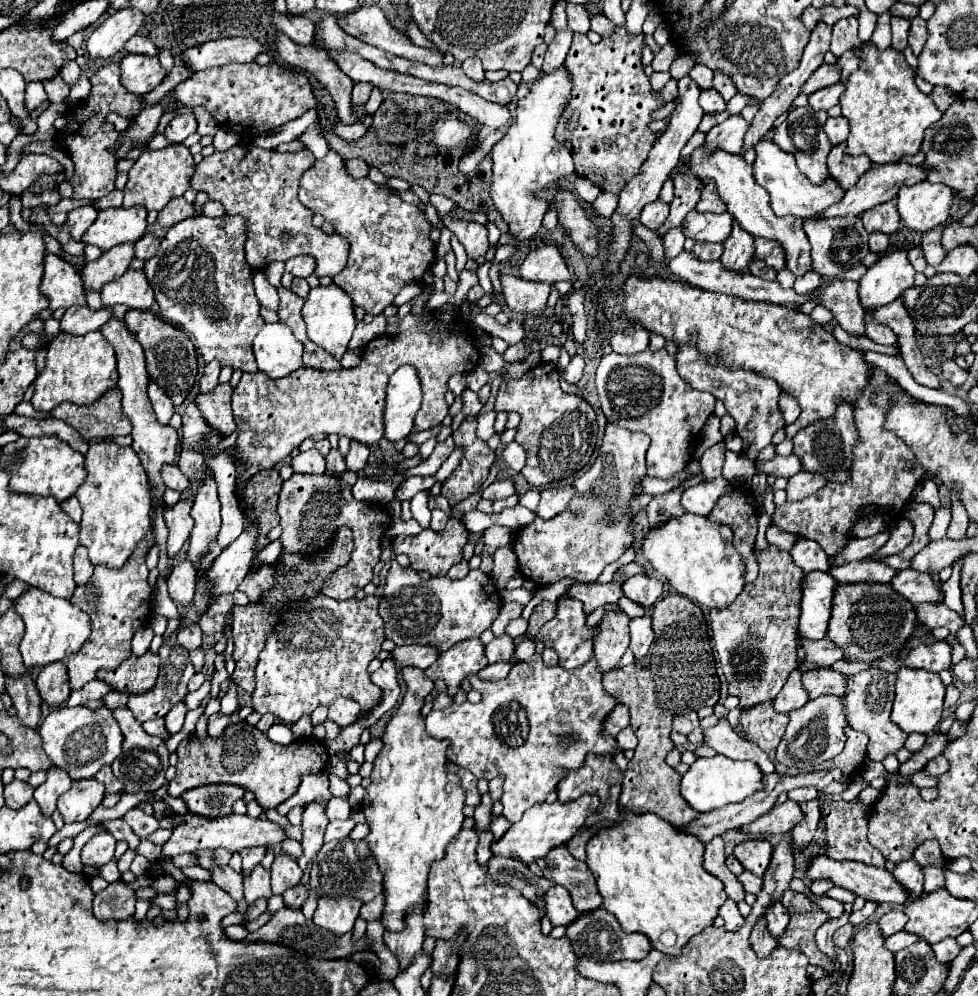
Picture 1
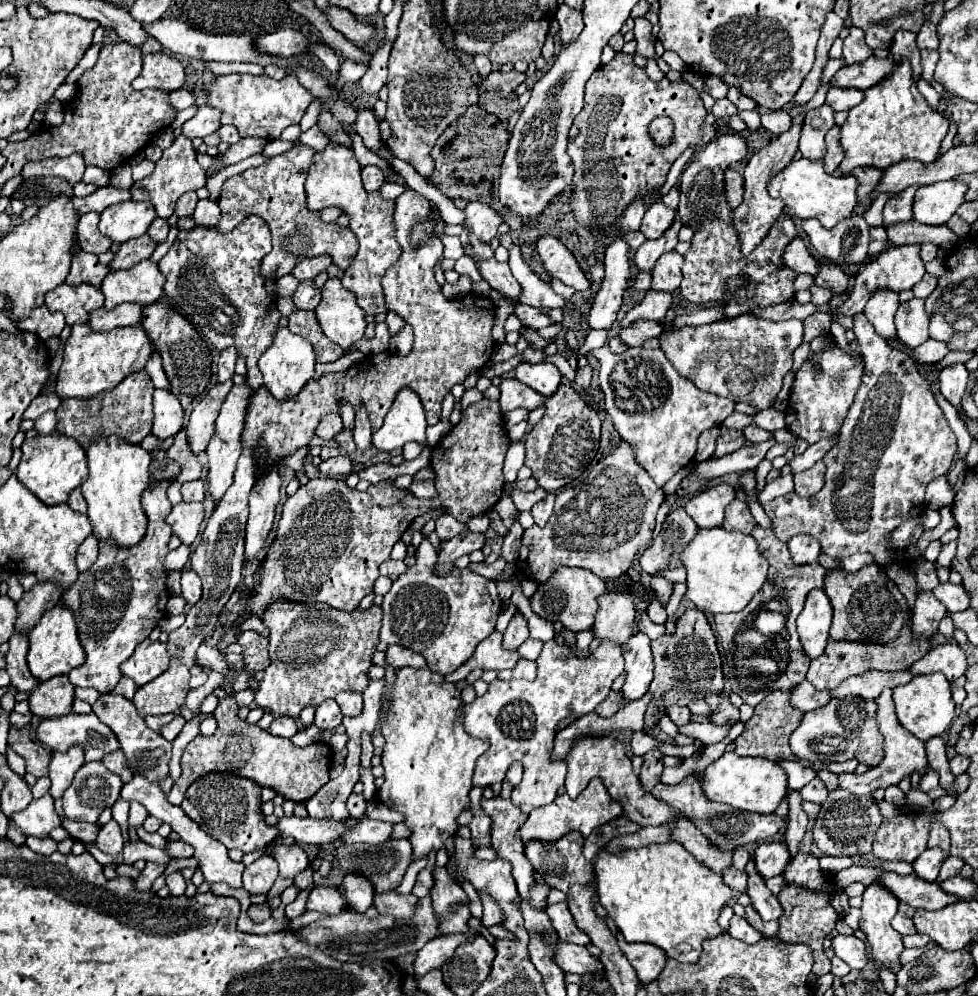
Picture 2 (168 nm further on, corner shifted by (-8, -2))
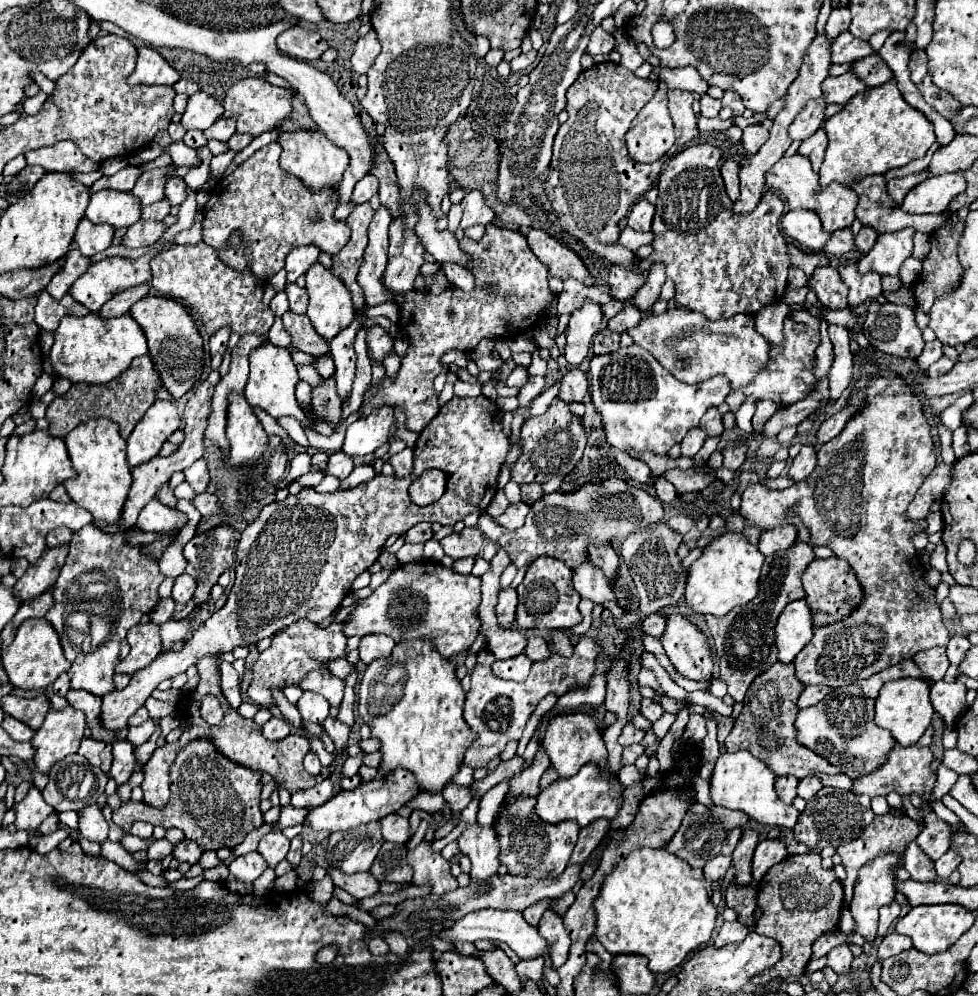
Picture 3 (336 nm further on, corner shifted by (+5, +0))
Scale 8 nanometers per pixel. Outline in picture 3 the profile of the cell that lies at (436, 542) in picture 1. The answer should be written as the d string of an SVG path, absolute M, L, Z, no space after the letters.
M463 528L459 532L453 532L441 540L441 546L447 556L459 560L465 556L479 556L483 548L483 534L479 528Z

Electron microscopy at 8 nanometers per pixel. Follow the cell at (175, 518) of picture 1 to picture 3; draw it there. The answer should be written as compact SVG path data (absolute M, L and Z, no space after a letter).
M153 498L153 502L149 502L141 510L135 524L143 532L167 532L169 536L173 536L173 534L177 534L179 528L183 528L187 524L187 514L177 508L169 508L161 502L157 502L157 498Z

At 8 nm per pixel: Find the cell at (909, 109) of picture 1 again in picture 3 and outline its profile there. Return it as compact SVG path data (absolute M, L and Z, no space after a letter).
M895 78L853 96L843 106L843 110L827 118L825 124L829 144L819 170L821 186L827 186L829 182L841 182L849 186L857 178L885 174L887 170L905 166L915 158L923 158L935 142L933 126L929 126L925 114L905 102L895 84Z

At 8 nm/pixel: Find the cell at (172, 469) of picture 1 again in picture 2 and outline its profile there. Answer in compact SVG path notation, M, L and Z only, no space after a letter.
M202 480L184 482L182 484L182 496L186 502L204 502L206 500L206 484Z

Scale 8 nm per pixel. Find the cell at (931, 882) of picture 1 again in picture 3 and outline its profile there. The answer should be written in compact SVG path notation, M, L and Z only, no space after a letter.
M947 850L939 860L935 860L935 870L939 880L949 880L951 872L957 870L959 862L961 862L961 856L955 850Z

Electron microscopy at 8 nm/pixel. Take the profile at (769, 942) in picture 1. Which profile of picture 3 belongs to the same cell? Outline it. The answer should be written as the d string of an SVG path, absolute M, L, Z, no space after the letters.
M729 884L725 890L725 904L727 908L733 908L739 916L739 920L747 926L755 924L755 908L757 908L757 890L753 886L735 886Z

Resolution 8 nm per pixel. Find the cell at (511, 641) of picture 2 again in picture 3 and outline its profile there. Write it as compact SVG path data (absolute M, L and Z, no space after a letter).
M515 588L501 590L499 592L499 604L497 604L497 620L503 628L513 628L515 610L517 610L517 592L515 592Z

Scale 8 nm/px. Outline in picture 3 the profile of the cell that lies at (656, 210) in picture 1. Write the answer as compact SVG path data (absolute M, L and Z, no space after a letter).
M639 198L629 216L627 216L627 224L633 228L633 230L639 230L639 232L651 232L651 222L653 222L653 216L655 216L655 206L649 204L645 198Z

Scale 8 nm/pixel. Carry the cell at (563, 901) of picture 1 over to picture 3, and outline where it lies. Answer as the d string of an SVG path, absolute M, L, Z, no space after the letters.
M545 910L545 914L541 916L539 920L539 930L541 930L541 936L549 942L551 946L551 960L553 960L553 966L559 968L565 960L567 960L567 954L569 954L569 934L567 930L563 928L563 922L561 922L561 916L553 910Z

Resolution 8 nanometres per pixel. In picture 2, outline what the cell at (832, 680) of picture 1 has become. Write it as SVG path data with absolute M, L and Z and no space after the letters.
M902 670L902 672L868 672L866 676L856 676L856 678L844 680L838 688L832 690L832 694L834 696L854 694L854 696L874 700L882 694L882 690L896 688L900 684L908 684L910 680L912 680L910 670Z

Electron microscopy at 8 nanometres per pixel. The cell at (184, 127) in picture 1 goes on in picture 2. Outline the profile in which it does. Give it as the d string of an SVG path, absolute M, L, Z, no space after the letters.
M200 106L198 114L184 124L182 134L188 136L188 138L196 138L196 136L204 138L208 134L214 134L222 126L220 124L220 116L222 116L222 112L218 112L218 108Z

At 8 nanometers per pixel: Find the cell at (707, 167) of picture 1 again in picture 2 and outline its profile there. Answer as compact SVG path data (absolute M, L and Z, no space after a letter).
M828 262L828 264L820 266L820 272L816 274L814 284L828 288L832 292L832 296L840 296L848 290L848 280L850 280L850 276L840 266Z

